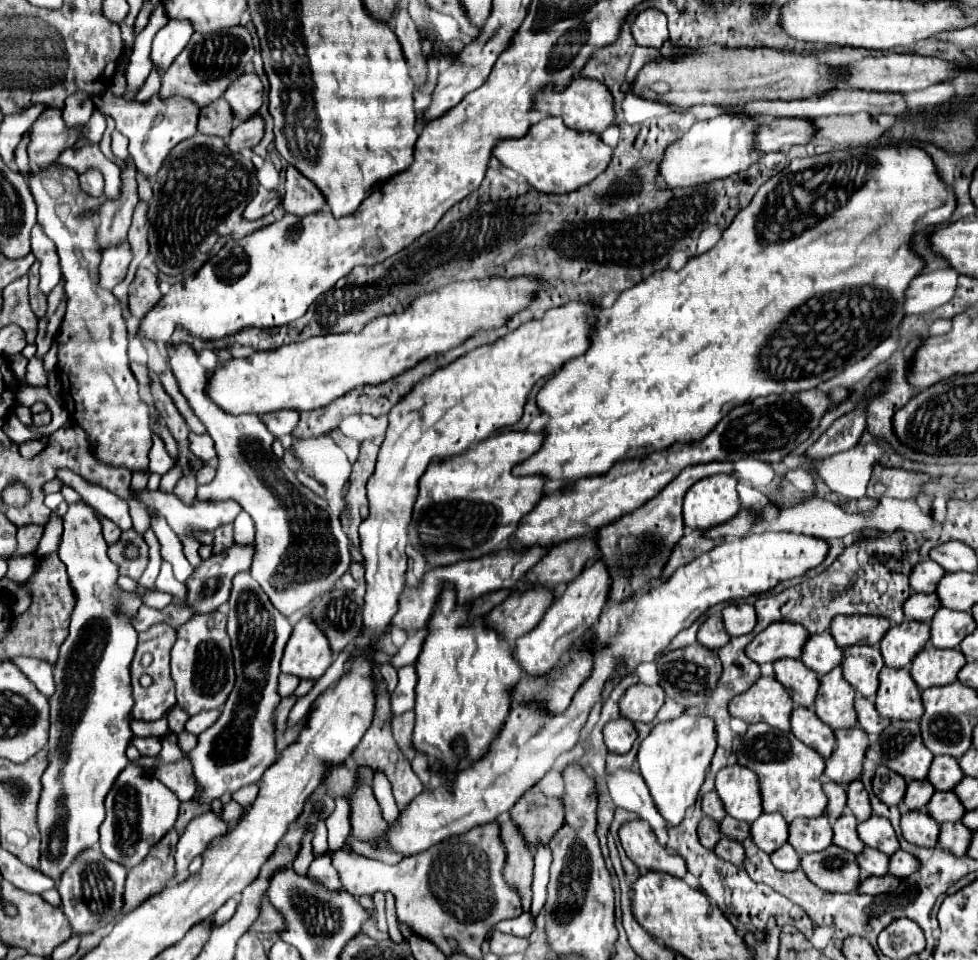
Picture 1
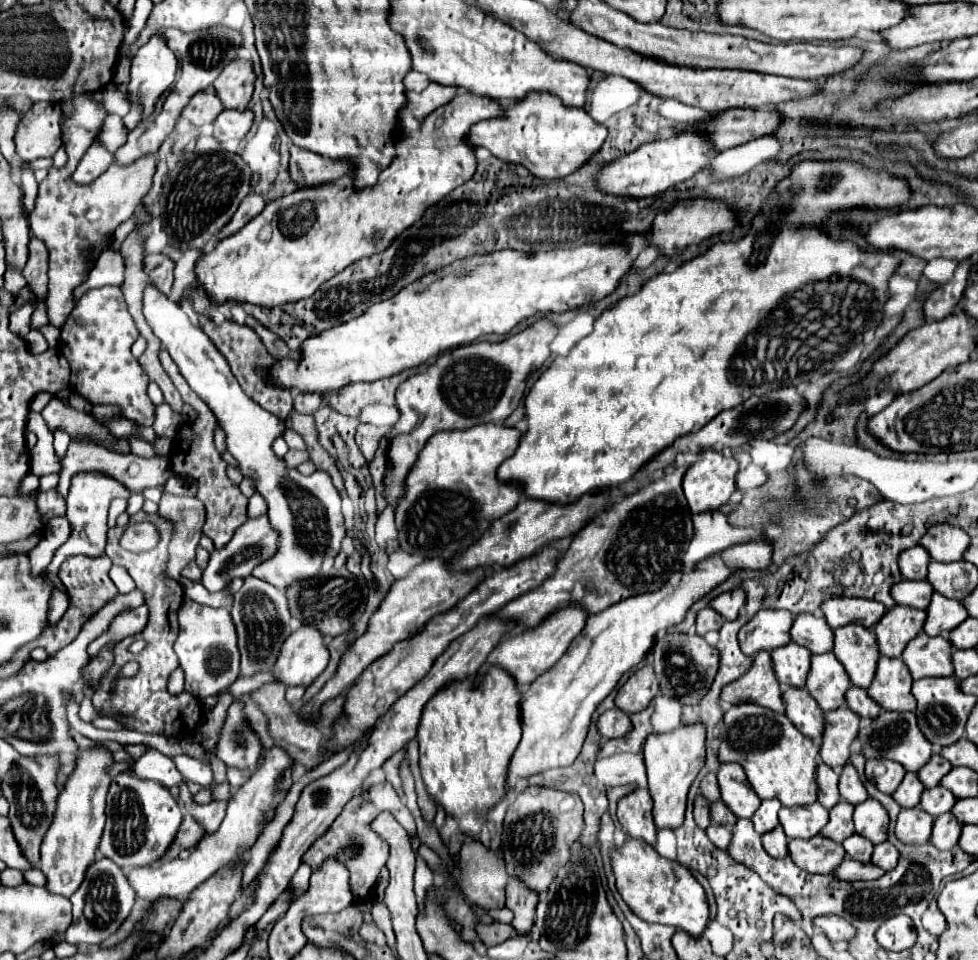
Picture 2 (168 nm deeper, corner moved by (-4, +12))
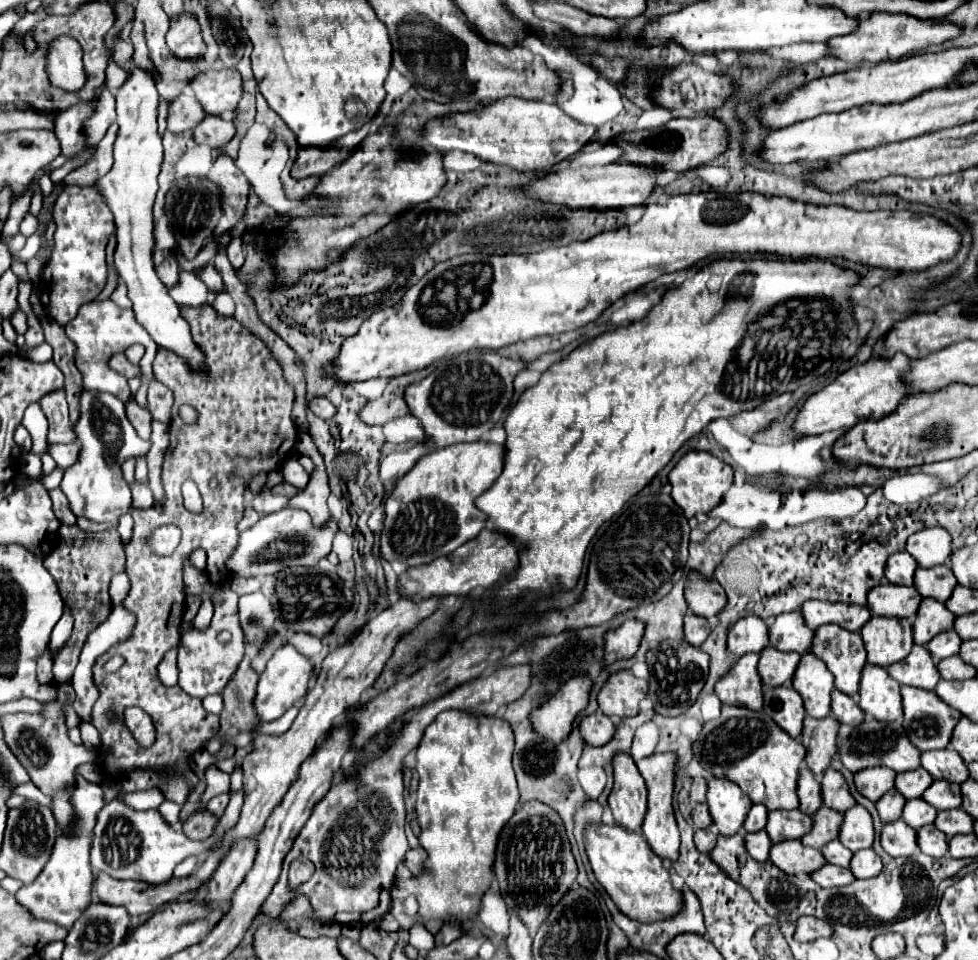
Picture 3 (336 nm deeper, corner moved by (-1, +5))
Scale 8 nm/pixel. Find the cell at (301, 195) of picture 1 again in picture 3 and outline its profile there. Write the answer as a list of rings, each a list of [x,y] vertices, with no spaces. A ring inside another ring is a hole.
[[[301,150],[299,158],[291,170],[293,178],[307,178],[307,176],[323,176],[325,172],[329,172],[337,162],[343,162],[349,154],[329,154],[329,158],[325,158],[321,152],[311,152],[311,150]]]

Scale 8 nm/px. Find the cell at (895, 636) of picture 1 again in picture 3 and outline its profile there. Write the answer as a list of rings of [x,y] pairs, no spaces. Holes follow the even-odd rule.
[[[873,616],[861,630],[867,662],[875,666],[889,666],[903,660],[913,648],[913,630],[907,618]]]

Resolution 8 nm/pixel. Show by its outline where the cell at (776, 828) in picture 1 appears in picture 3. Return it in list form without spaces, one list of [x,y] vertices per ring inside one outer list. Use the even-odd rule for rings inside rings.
[[[753,806],[747,814],[743,828],[747,832],[759,832],[765,828],[765,824],[767,824],[767,808],[765,806]]]

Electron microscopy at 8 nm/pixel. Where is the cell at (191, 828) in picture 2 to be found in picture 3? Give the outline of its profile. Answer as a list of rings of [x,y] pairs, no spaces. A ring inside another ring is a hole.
[[[201,812],[201,814],[191,814],[189,820],[183,826],[183,832],[187,838],[193,840],[207,840],[213,834],[213,828],[217,826],[219,818],[213,816],[211,812]]]

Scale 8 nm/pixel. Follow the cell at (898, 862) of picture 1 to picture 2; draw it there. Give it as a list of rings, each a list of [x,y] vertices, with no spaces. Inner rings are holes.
[[[890,841],[880,843],[880,845],[874,847],[872,863],[876,863],[878,867],[882,867],[884,871],[892,871],[898,865],[898,859],[900,859],[900,853],[898,853],[898,849]]]

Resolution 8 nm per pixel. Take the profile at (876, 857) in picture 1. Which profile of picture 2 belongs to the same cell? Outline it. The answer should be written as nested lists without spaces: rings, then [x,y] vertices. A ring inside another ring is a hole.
[[[858,833],[848,837],[842,845],[844,845],[848,857],[852,857],[856,861],[862,861],[862,863],[868,863],[870,861],[870,853],[874,853],[874,843],[870,843],[866,837],[862,837]]]

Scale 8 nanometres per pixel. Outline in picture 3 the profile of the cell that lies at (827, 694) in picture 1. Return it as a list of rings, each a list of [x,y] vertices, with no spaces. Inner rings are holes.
[[[803,654],[801,662],[795,670],[795,678],[791,678],[791,688],[795,688],[805,704],[805,710],[813,718],[825,718],[831,712],[831,690],[833,690],[833,674],[827,670],[827,666],[815,658],[813,654]]]

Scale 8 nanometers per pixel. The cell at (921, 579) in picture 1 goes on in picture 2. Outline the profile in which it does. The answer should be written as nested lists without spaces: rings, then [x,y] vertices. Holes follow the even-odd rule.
[[[922,545],[904,551],[898,561],[903,578],[908,580],[925,580],[928,563],[930,563],[930,553]]]

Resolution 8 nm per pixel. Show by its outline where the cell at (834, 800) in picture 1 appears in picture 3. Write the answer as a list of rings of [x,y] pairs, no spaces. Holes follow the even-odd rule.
[[[799,766],[799,782],[797,782],[799,810],[813,816],[813,812],[821,806],[821,784],[815,780],[807,766]]]

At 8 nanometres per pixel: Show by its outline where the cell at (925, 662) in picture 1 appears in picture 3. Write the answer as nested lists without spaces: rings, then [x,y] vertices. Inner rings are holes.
[[[915,646],[907,658],[887,666],[887,670],[889,676],[895,678],[899,684],[907,684],[923,690],[935,690],[937,682],[941,680],[935,662],[925,646]]]

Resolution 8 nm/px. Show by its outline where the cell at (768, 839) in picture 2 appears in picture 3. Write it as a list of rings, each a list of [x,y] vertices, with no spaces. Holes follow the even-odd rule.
[[[765,830],[755,832],[755,834],[745,834],[745,846],[751,858],[757,862],[767,862],[769,860],[769,850],[771,850],[771,840]]]

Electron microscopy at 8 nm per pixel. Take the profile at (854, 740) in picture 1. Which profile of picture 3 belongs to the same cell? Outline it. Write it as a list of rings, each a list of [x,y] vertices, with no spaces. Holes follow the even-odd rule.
[[[805,716],[801,742],[807,748],[805,762],[817,780],[823,776],[823,770],[829,766],[831,756],[837,752],[837,730],[839,722],[833,716],[821,720]]]

